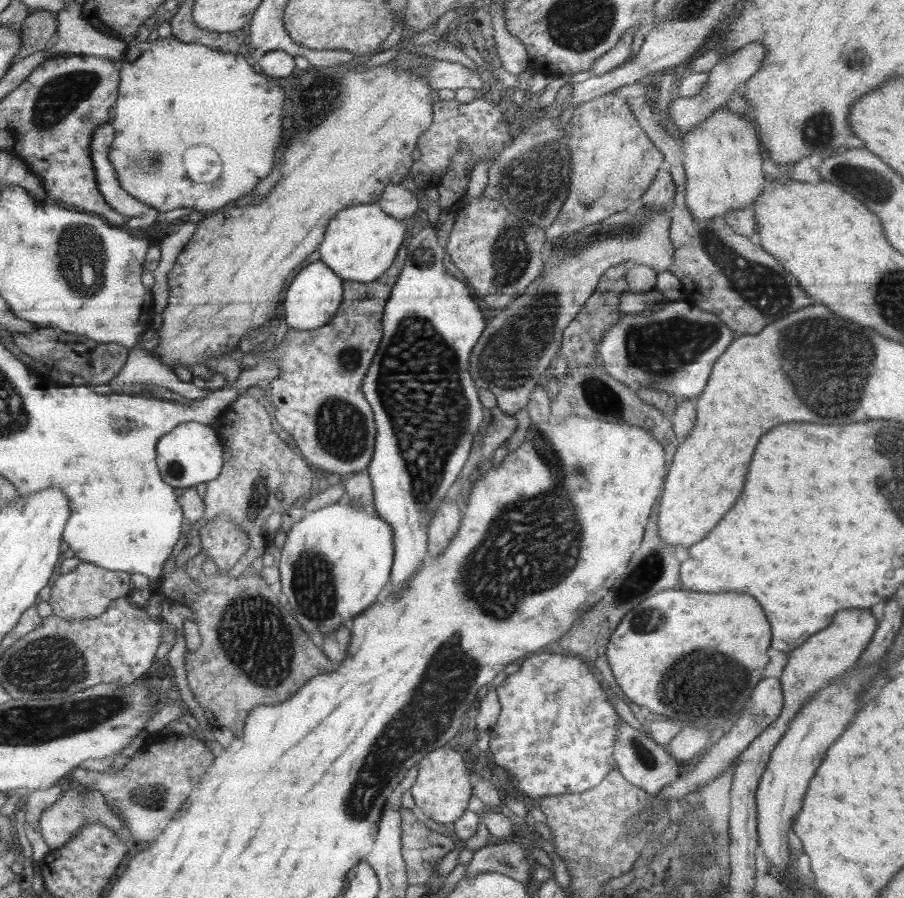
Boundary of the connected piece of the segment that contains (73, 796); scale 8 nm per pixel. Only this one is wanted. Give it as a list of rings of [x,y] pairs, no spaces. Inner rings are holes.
[[[93,789],[88,791],[88,798],[85,798],[84,794],[78,790],[65,792],[56,802],[42,812],[39,826],[46,844],[51,849],[64,846],[78,833],[78,830],[84,827],[84,824],[100,824],[108,826],[110,830],[122,830],[124,824],[120,822],[120,818],[116,818],[116,814],[110,812],[107,803],[101,792]]]

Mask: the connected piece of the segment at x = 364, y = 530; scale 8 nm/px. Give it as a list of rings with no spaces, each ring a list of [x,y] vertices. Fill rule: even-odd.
[[[346,498],[318,510],[305,512],[299,522],[294,522],[286,533],[286,544],[282,546],[279,568],[282,596],[290,602],[294,618],[308,633],[318,632],[323,638],[342,622],[363,613],[378,600],[378,594],[389,581],[394,560],[394,538],[392,525],[368,514],[362,507],[350,505]]]

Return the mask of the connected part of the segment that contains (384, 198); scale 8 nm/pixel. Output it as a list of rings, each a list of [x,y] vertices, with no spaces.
[[[409,181],[388,185],[377,202],[386,214],[404,220],[416,218],[415,212],[421,204],[416,195],[412,193],[412,185]]]

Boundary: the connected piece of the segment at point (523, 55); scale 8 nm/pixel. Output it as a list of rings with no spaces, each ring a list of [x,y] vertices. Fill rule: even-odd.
[[[492,1],[488,7],[492,14],[494,40],[497,46],[501,66],[512,75],[519,76],[530,64],[524,44],[506,30],[504,7],[498,1]]]

